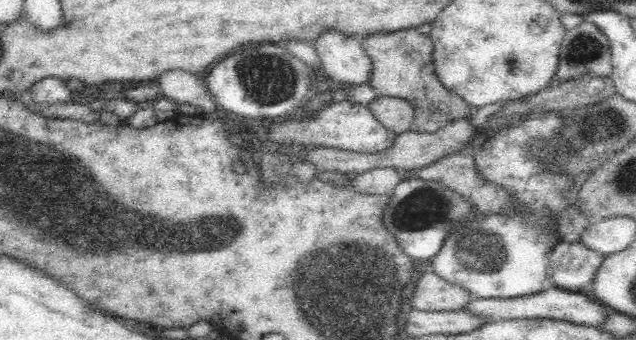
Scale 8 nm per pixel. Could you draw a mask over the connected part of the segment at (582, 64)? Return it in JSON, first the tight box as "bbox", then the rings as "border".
{"bbox":[552,19,612,82],"border":[[[585,19],[578,27],[567,30],[560,48],[558,75],[552,82],[585,74],[610,76],[612,69],[608,36],[597,23]]]}

